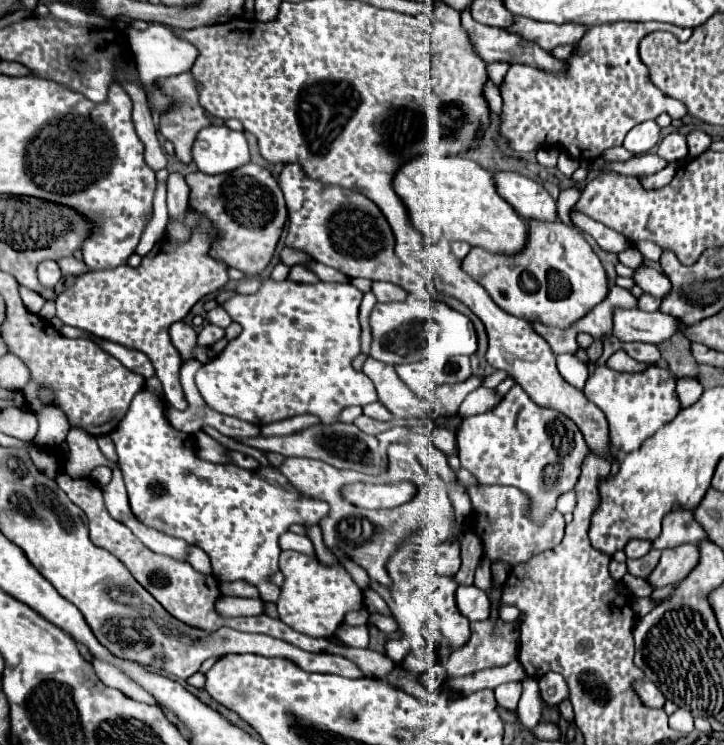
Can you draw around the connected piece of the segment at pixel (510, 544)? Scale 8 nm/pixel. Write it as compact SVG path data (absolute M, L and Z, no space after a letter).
M471 485L465 487L469 499L471 499L471 531L481 539L483 545L483 557L487 557L491 563L505 561L511 569L519 563L529 561L533 555L543 553L547 549L553 549L563 539L565 521L561 513L553 513L545 521L545 525L535 525L529 519L529 499L525 493L521 493L515 487L499 487L499 485Z

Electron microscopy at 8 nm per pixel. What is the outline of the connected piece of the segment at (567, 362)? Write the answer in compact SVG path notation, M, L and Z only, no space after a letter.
M561 353L557 355L557 369L563 375L563 379L567 383L571 383L577 389L583 389L587 377L589 377L589 369L587 363L577 359L575 353Z

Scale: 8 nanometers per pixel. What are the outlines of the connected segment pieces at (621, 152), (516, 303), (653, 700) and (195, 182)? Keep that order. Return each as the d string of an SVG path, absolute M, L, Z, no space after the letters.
M613 147L613 149L607 149L607 151L603 153L603 159L605 159L605 161L629 161L629 159L633 159L633 157L635 157L635 153L627 151L625 147Z
M525 221L529 225L527 243L515 255L489 253L481 247L469 251L467 243L461 243L461 249L457 243L451 243L451 251L459 259L467 255L461 261L463 271L477 279L503 311L531 323L537 321L549 327L567 329L607 297L609 287L605 269L577 227L561 221Z
M647 679L633 681L633 689L635 689L635 693L639 695L639 699L645 705L649 705L649 707L663 707L665 697L663 697L663 693L651 681L647 681Z
M247 163L221 175L205 175L197 171L185 179L191 189L189 207L195 213L205 215L221 233L221 239L215 241L211 253L229 267L247 273L247 277L259 275L269 265L287 221L287 207L277 179L265 167L255 163Z

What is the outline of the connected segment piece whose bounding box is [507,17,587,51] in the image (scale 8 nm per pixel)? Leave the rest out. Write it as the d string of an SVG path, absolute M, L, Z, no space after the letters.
M517 17L517 23L513 25L513 29L507 29L507 31L517 33L529 41L537 41L545 51L551 51L557 45L565 45L565 43L575 45L585 35L587 27L577 23L549 25L549 23L537 23L537 21Z

